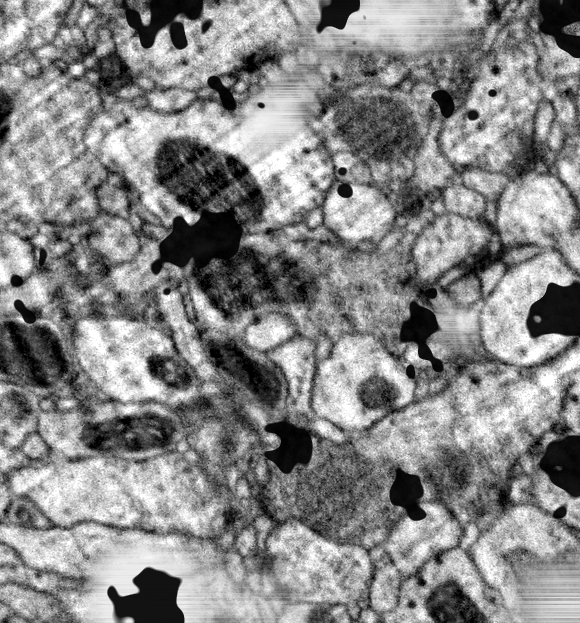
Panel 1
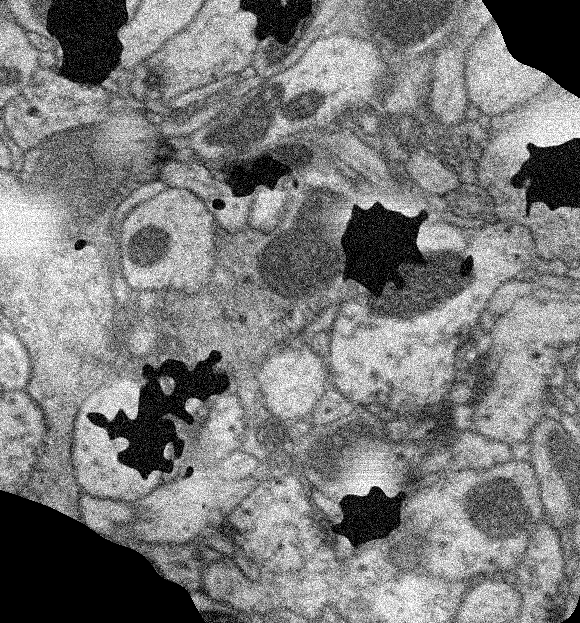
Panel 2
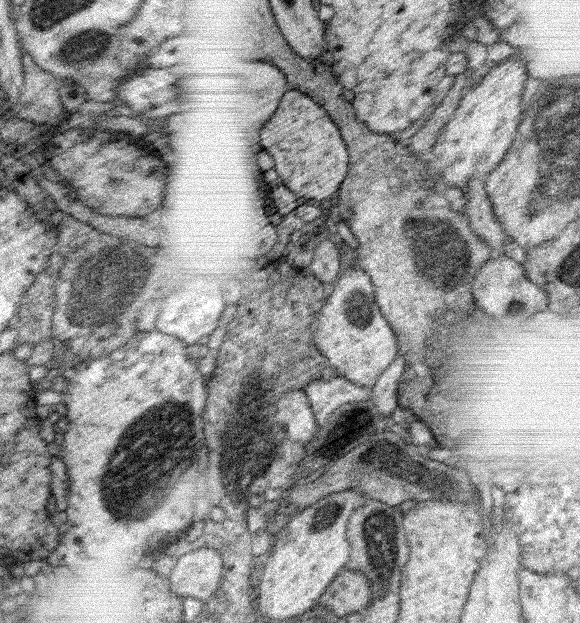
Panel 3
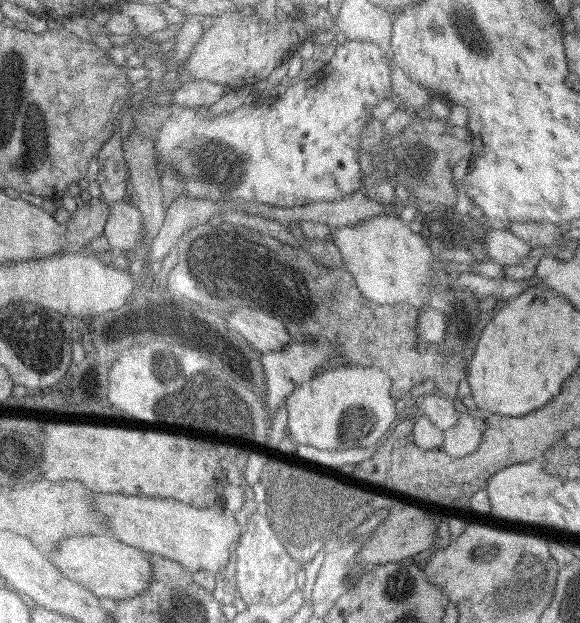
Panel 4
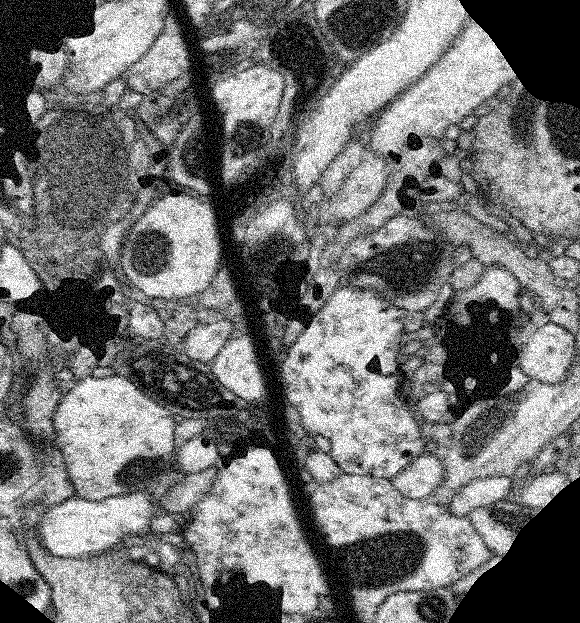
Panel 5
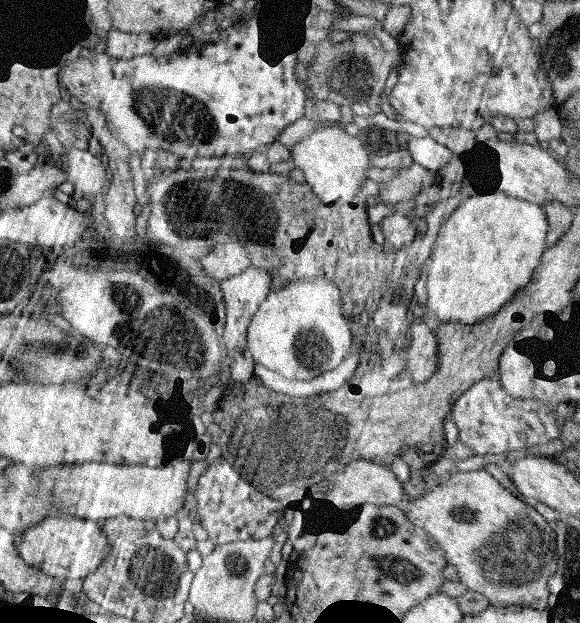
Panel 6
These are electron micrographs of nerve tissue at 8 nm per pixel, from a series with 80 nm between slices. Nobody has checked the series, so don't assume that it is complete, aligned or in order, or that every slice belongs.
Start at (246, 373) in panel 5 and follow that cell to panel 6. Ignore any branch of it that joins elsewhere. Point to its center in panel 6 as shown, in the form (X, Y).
(337, 164)

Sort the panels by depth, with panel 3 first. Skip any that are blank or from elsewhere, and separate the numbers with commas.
3, 1, 2, 6, 4, 5

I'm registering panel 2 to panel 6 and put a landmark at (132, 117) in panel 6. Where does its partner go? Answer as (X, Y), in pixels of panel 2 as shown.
(443, 255)

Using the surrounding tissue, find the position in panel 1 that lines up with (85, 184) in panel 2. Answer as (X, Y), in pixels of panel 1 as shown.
(360, 483)

